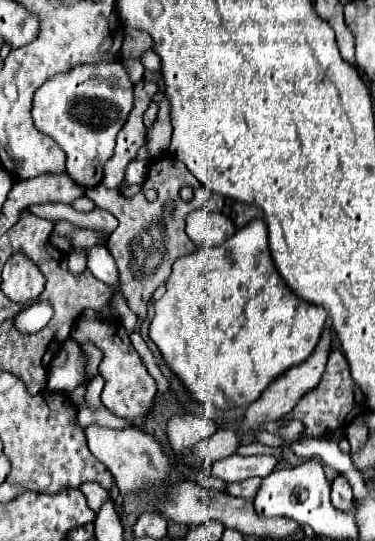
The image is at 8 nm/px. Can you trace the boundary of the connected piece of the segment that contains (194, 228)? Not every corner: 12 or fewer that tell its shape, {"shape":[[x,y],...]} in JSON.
{"shape":[[198,209],[186,217],[196,245],[216,247],[236,233],[222,213]]}

